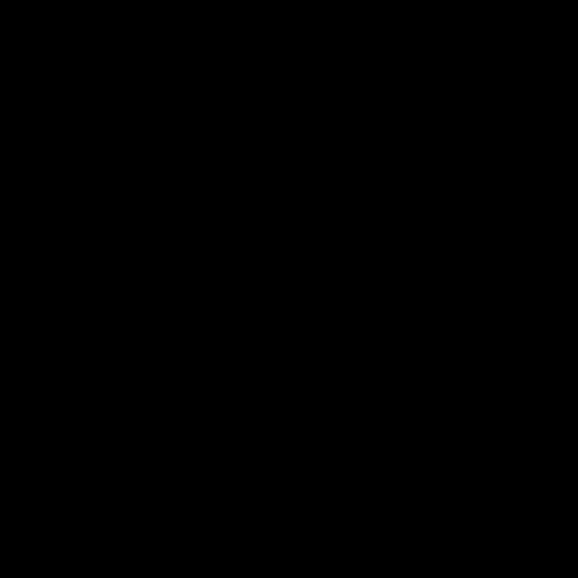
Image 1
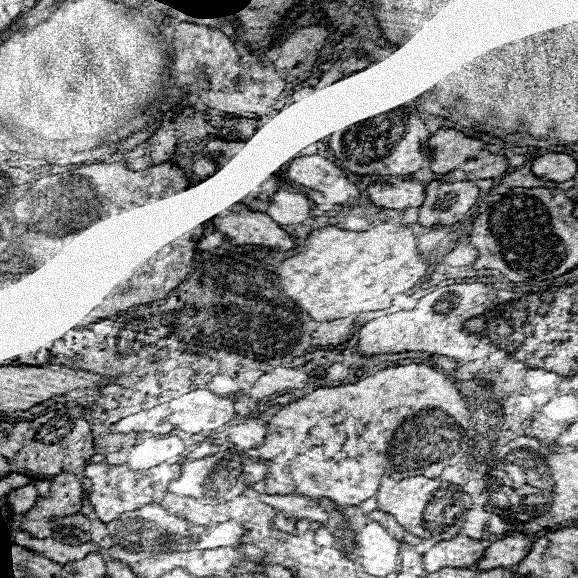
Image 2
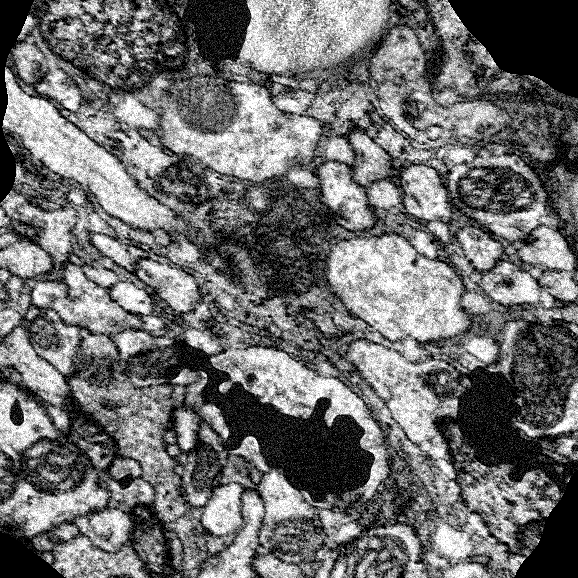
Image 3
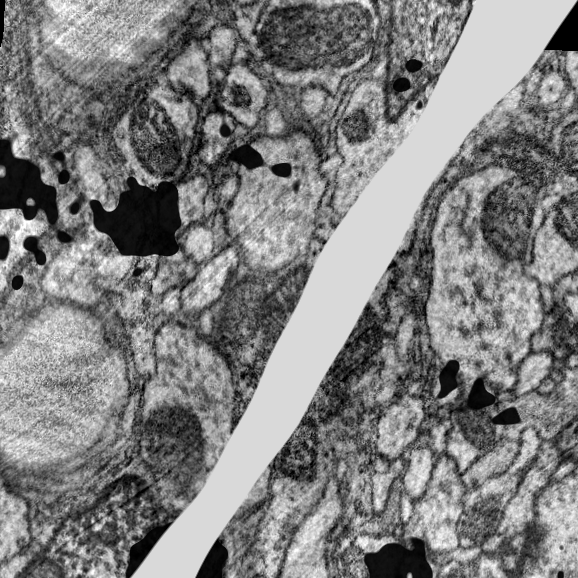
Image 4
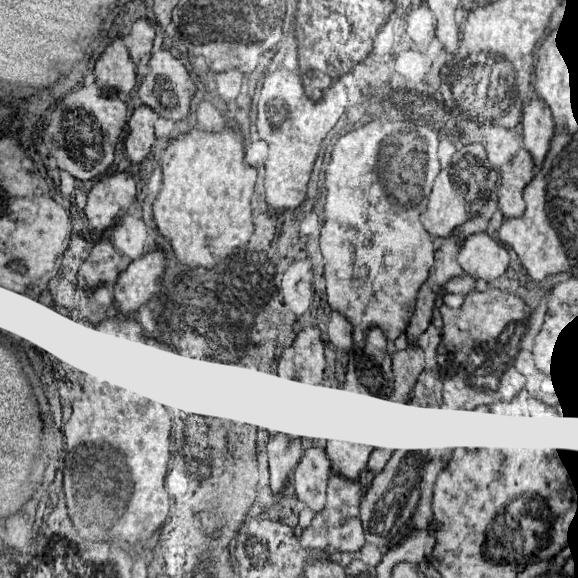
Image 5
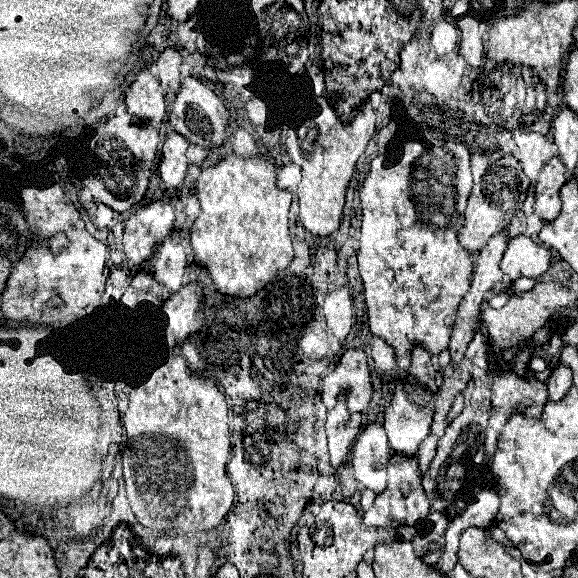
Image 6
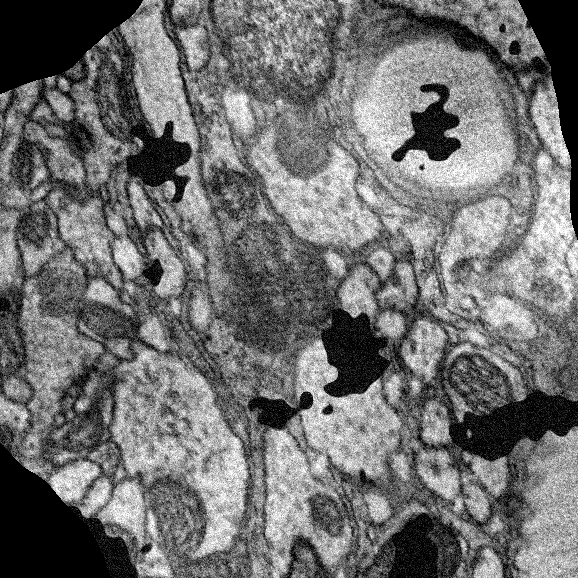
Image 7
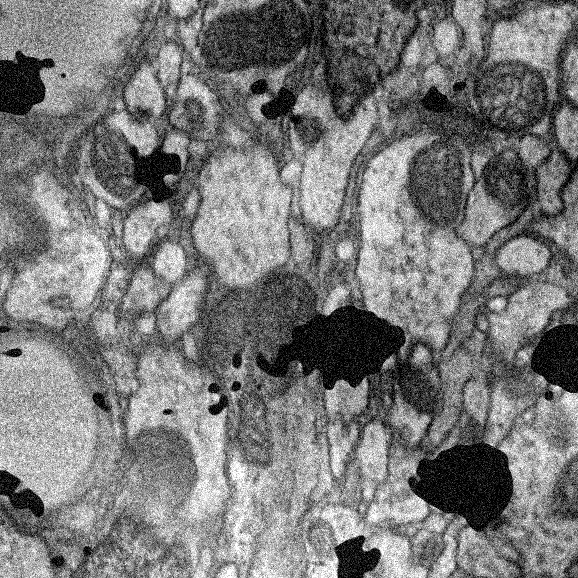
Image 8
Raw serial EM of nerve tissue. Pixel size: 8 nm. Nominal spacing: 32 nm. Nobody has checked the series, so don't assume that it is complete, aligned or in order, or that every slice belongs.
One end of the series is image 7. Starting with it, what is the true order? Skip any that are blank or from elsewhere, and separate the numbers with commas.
7, 3, 4, 2, 8, 5, 6

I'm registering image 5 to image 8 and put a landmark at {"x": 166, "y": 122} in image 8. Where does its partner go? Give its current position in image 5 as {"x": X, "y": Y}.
{"x": 135, "y": 96}

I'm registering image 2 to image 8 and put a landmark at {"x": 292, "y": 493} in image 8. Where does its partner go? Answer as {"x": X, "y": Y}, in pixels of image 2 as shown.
{"x": 94, "y": 387}

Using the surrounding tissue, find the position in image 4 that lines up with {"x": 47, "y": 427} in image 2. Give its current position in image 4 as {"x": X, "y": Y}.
{"x": 350, "y": 571}

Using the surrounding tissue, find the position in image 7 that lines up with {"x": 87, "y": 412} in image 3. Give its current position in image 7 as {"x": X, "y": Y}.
{"x": 22, "y": 320}

